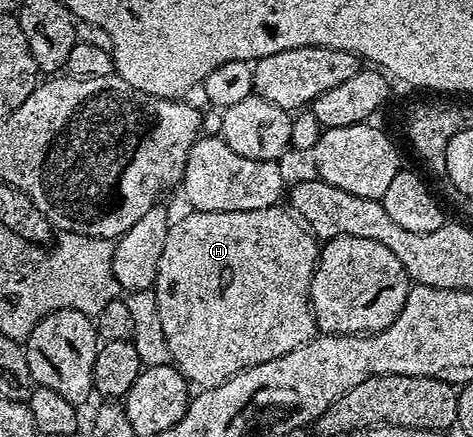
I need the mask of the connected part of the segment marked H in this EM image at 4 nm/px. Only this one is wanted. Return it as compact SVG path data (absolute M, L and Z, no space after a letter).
M273 207L264 210L224 211L223 213L199 213L190 211L187 217L182 217L179 221L177 218L177 220L171 224L170 230L168 231L168 239L164 239L164 255L160 255L160 267L158 268L158 274L152 286L152 292L158 304L158 310L160 311L160 323L164 326L164 335L168 338L168 351L170 352L173 364L183 373L183 375L185 375L191 386L211 389L220 383L224 383L228 379L232 379L237 373L243 373L248 367L256 367L260 363L268 363L268 359L280 359L280 355L288 355L288 351L296 351L296 347L308 343L315 337L316 326L314 324L314 309L310 305L310 284L314 278L314 269L318 265L320 242L318 238L298 220L293 212L287 211L285 208L283 209L284 210L282 210L282 207Z

